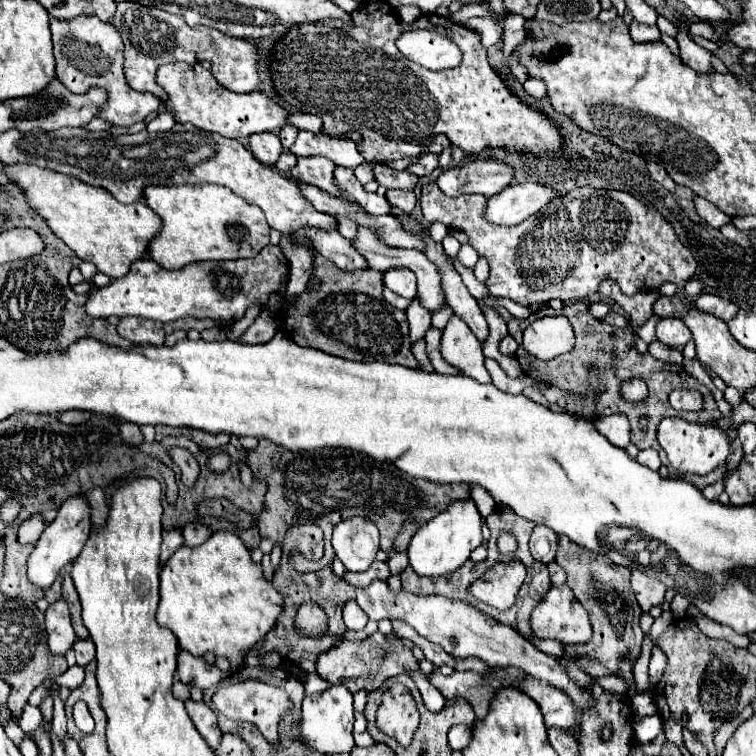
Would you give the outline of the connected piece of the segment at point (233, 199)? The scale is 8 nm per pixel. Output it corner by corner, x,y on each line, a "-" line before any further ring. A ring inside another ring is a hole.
154,185
142,191
142,203
146,203
162,221
160,233
148,245
148,257
166,269
180,269
194,261
220,261
220,259
244,259
256,257
270,239
270,227
256,205
246,203
242,197
222,185

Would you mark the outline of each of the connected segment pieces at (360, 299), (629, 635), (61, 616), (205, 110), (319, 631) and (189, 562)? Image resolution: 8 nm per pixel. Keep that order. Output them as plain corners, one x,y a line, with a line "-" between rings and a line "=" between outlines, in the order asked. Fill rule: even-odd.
282,235
280,239
282,253
290,261
290,281
284,293
284,307
288,305
288,309
286,309
286,315
280,327
286,333
294,335
294,343
302,347
320,349
324,353
352,359
352,361
376,361
378,359
384,363
398,363
398,365
412,367
412,369
420,367
416,357
410,351
406,313
392,307
390,303
382,299
384,275
380,271
368,269
368,271
358,271
354,275
346,275
340,269
336,269
334,263
330,263
326,257
318,255
318,251
312,247
310,241
300,239
300,237
294,237
292,241
294,245
290,243
286,235
-
312,255
314,255
314,269
312,269
-
308,277
310,281
320,281
318,291
306,289
=
558,537
558,553
554,559
568,575
566,585
574,591
574,597
588,609
594,635
584,645
566,645
566,659
574,659
580,667
592,677
616,675
618,659
638,657
644,633
638,625
640,615
644,613
634,599
630,587
630,569
614,565
606,555
598,555
570,543
566,537
=
64,599
48,605
46,609
46,633
48,633
48,647
56,655
64,655
76,641
74,629
70,625
70,609
=
170,63
158,67
156,83
168,93
170,103
176,109
176,115
180,123
192,123
194,127
210,133
220,133
222,137
230,139
246,139
254,133
262,131
280,131
282,127
290,125
288,117
290,111
284,109
280,103
272,101
266,93
254,91
254,93
232,93
224,89
214,75
198,65
188,63
=
304,603
296,615
296,633
308,637
324,637
328,633
326,613
316,603
=
216,531
200,547
180,547
160,571
160,607
156,613
158,623
168,627
178,637
180,649
198,657
204,657
206,653
226,657
232,665
232,671
244,669
244,657
266,637
268,631
276,627
282,611
282,593
264,577
262,565
252,561
250,551
232,531

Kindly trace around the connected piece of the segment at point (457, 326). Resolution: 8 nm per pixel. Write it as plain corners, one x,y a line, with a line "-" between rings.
456,315
450,317
448,325
452,327
442,331
442,357
446,363
456,367
462,375
476,379
478,383
490,383
490,375
484,367
482,345
478,347
472,331

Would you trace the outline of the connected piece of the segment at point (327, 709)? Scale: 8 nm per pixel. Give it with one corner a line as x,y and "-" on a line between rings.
332,685
322,693
304,697
302,713
300,713
300,741
322,753
322,755
334,755
334,753
348,753
354,747
352,737
352,725
354,725
354,711
352,711
352,693
344,685

